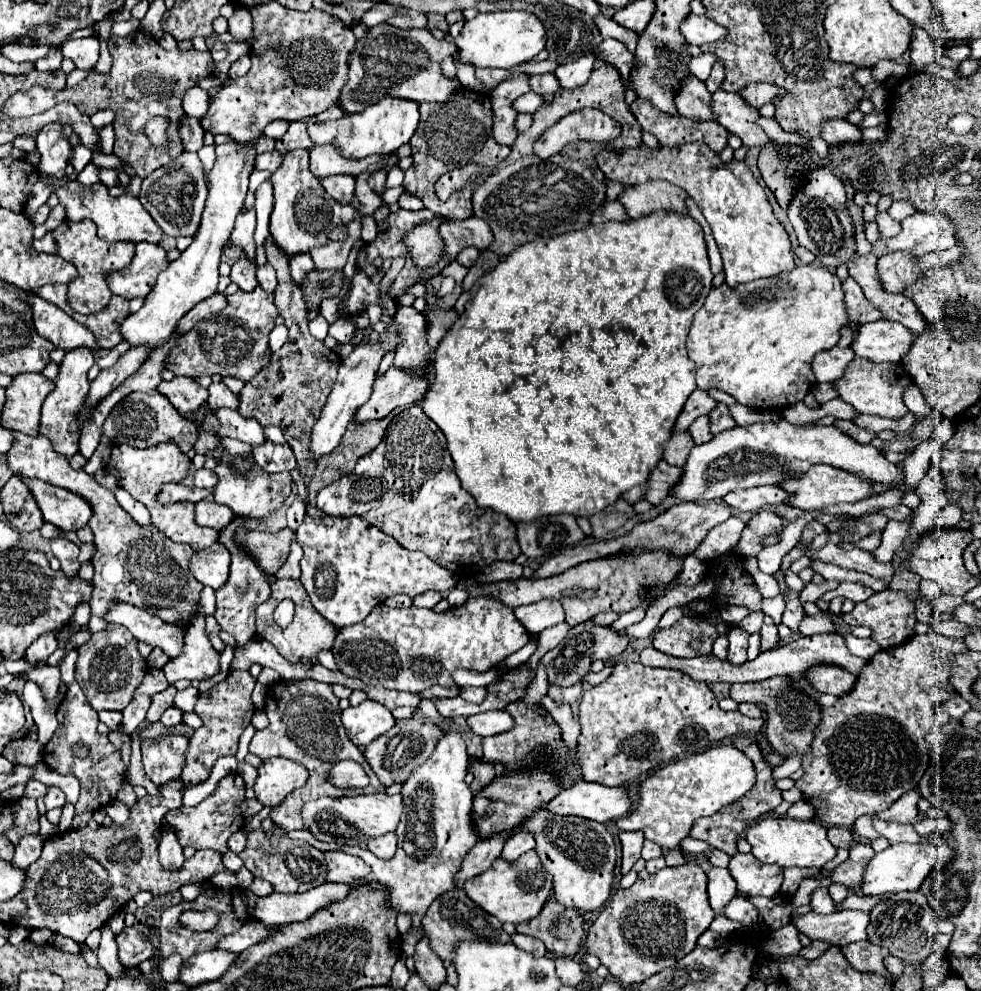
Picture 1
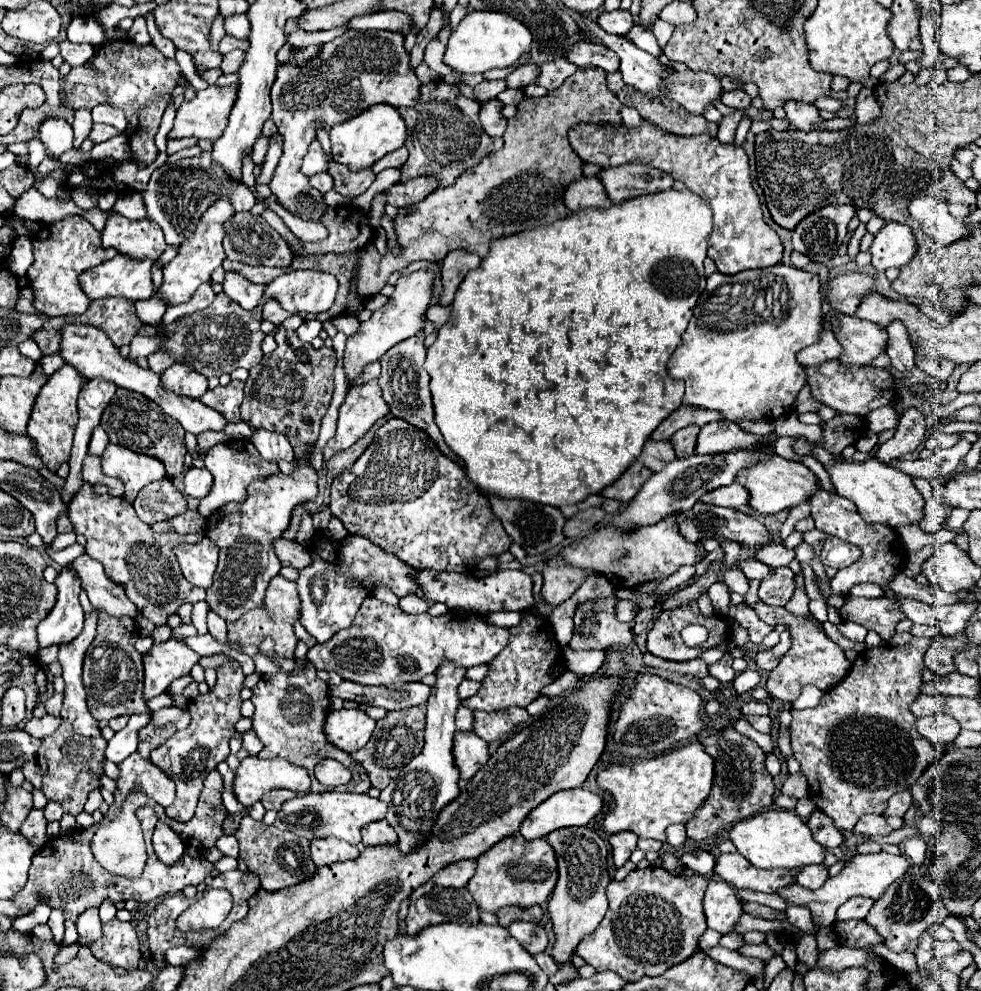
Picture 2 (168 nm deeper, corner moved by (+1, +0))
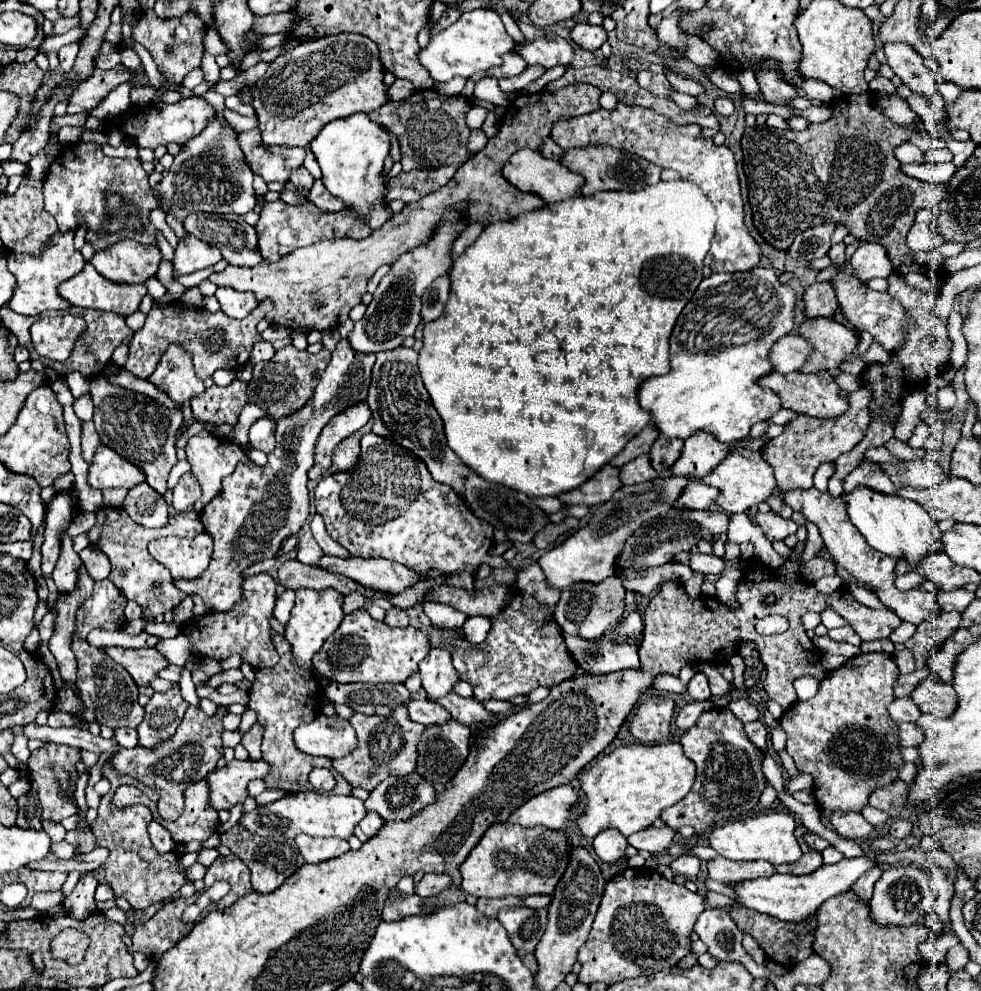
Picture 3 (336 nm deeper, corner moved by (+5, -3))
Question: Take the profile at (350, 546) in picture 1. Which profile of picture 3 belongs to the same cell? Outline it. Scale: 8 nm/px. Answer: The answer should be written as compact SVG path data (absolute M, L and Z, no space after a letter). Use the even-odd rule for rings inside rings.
M329 588L329 592L313 592L313 590L297 590L297 600L295 606L291 610L291 618L285 624L285 640L291 644L291 656L293 662L301 668L301 670L311 670L311 658L313 654L321 648L321 644L329 638L329 634L333 634L341 620L343 620L343 612L341 612L341 602L343 596L339 592L333 592Z

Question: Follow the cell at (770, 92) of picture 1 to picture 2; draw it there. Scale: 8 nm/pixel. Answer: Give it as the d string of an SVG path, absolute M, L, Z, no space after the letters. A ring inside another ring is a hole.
M743 89L725 91L725 93L721 95L721 101L723 101L727 107L733 107L733 109L747 109L747 107L751 107L751 97L749 97Z

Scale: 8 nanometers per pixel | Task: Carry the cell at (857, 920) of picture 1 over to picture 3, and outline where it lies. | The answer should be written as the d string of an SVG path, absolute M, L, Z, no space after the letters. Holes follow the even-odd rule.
M879 864L873 866L869 872L865 872L865 874L863 874L855 884L853 884L855 894L857 894L859 898L863 898L863 900L869 900L871 894L873 894L873 886L875 886L875 882L879 880L881 874L883 874L883 870L881 870Z

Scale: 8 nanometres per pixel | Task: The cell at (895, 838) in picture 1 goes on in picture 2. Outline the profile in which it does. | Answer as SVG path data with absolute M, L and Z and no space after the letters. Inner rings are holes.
M865 815L857 821L855 833L863 837L877 837L877 835L889 835L893 829L889 827L887 819L883 815Z

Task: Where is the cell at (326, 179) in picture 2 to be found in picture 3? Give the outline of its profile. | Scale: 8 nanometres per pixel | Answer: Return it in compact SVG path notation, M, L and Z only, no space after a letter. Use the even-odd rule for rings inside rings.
M299 166L297 170L293 170L293 174L289 176L289 182L293 186L299 186L299 188L311 188L313 186L313 176L307 172L307 168Z

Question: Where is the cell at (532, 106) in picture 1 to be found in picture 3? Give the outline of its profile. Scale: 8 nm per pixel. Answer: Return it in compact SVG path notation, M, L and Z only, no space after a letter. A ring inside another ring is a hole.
M493 76L481 78L481 80L475 84L473 96L479 98L479 100L493 102L495 106L507 106L507 104L513 100L513 94L505 94L505 92L499 90L499 86L497 86L497 78L493 78Z

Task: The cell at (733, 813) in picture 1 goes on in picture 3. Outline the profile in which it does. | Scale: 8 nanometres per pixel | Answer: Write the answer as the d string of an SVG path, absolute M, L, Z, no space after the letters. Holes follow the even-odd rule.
M711 708L703 712L697 724L679 738L679 744L683 746L683 754L695 762L697 774L689 796L661 812L661 820L669 828L679 830L681 826L689 824L701 834L719 822L739 820L757 806L759 796L767 786L761 772L765 754L751 744L743 732L743 724L729 708Z

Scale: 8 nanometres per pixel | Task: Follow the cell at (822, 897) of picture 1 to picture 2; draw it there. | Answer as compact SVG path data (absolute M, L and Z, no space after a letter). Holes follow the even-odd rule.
M807 865L801 869L797 883L801 887L807 887L807 889L821 889L821 885L825 885L827 877L829 875L827 875L827 869L823 865Z

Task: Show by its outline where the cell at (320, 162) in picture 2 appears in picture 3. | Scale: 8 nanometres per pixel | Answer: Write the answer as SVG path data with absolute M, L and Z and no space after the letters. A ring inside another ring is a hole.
M259 128L239 134L239 144L249 160L249 166L257 176L265 182L287 182L289 172L299 168L305 160L305 148L281 148L281 146L265 146L261 142Z

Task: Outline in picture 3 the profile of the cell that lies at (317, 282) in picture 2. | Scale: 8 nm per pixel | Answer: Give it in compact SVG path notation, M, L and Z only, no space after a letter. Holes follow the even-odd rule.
M171 302L167 306L153 304L153 308L145 318L145 326L139 332L135 332L129 342L129 358L123 364L123 368L133 376L147 378L153 374L157 360L163 356L165 348L177 342L187 352L193 354L193 364L201 380L205 380L219 368L237 370L249 362L253 344L261 340L261 334L255 330L255 326L265 316L267 310L269 310L269 304L265 304L265 308L255 308L243 320L235 320L225 316L223 312L213 314L205 308L181 308L181 302Z

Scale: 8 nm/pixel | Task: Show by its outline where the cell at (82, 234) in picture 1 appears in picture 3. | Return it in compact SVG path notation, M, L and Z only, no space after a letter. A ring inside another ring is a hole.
M57 232L53 236L51 248L47 248L41 256L9 254L7 268L17 278L15 292L7 302L9 310L23 314L23 316L39 316L45 310L67 310L69 304L65 304L65 300L57 296L57 286L69 280L71 276L75 276L77 272L81 272L83 266L85 266L85 260L81 252L77 252L73 246L73 232L69 232L69 236L61 236L61 232Z

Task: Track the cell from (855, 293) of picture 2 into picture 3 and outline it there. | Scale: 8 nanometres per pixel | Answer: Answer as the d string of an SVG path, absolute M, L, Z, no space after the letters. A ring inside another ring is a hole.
M821 282L821 284L811 284L805 292L803 292L803 304L805 304L805 310L803 314L807 318L817 318L817 316L823 316L823 318L829 318L835 314L839 302L837 302L837 296L833 292L833 286L829 282Z

